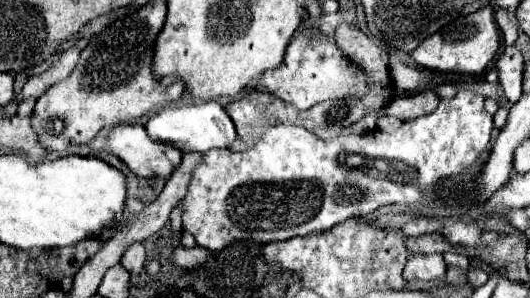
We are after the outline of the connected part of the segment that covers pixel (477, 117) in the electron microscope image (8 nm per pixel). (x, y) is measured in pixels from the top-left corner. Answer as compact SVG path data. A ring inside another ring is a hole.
M459 89L459 93L445 101L441 99L439 107L423 117L415 117L411 121L405 121L395 133L383 133L379 129L375 131L367 131L363 135L341 135L337 139L329 139L323 141L317 135L313 135L311 131L307 131L305 127L293 127L293 125L275 125L271 127L253 149L247 151L231 151L231 149L211 149L209 153L205 153L203 163L195 169L189 191L183 199L183 229L189 231L197 245L211 249L211 251L223 251L225 245L229 245L231 241L259 241L259 243L269 243L269 241L285 241L297 235L309 235L309 233L323 233L329 231L333 225L345 221L347 217L367 217L371 215L377 207L381 205L389 205L389 203L399 203L403 205L407 211L415 211L415 213L423 213L423 215L435 215L435 211L445 211L443 207L443 199L439 199L435 195L435 185L447 177L453 177L453 187L463 189L463 191L473 191L473 181L471 179L463 179L459 175L477 175L481 169L481 155L487 151L489 147L489 137L491 137L491 129L493 129L493 117L483 109L483 97L479 93L467 91L467 89Z

